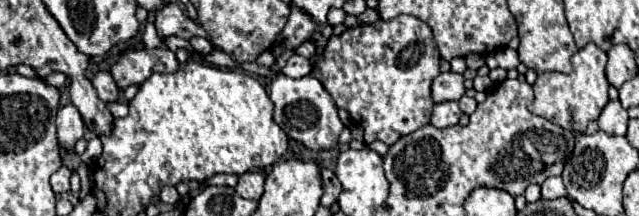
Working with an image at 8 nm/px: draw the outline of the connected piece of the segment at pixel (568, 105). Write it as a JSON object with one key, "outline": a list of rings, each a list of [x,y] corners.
{"outline":[[[587,44],[585,48],[573,54],[571,74],[559,74],[559,72],[539,74],[537,82],[533,84],[535,102],[529,106],[529,112],[543,116],[551,122],[557,122],[561,128],[569,132],[585,132],[587,124],[591,120],[597,120],[601,110],[609,102],[607,96],[609,82],[605,78],[605,62],[607,62],[607,54],[599,50],[595,44]]]}

